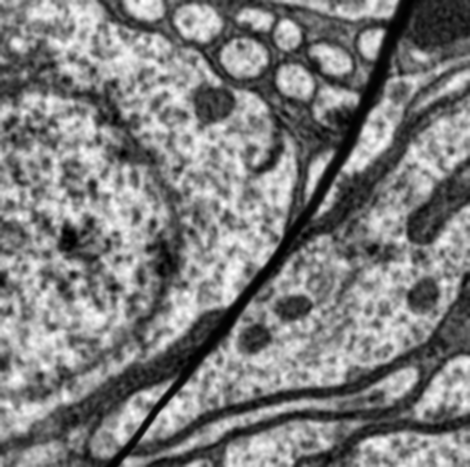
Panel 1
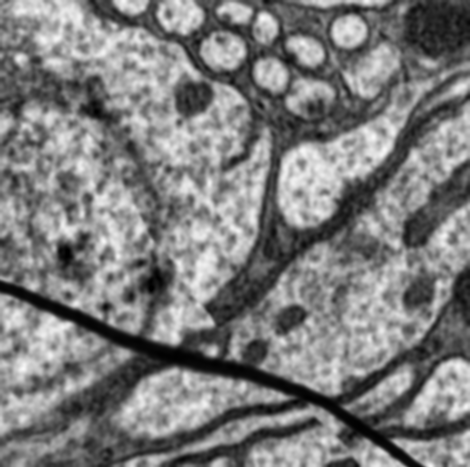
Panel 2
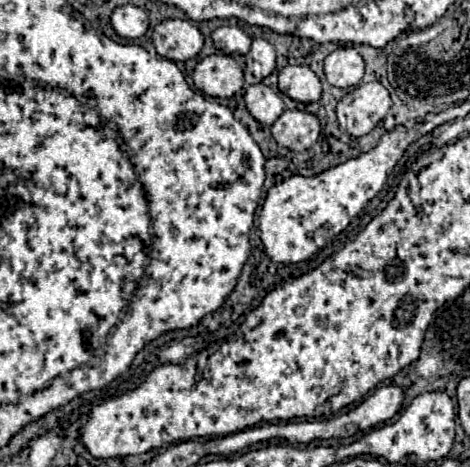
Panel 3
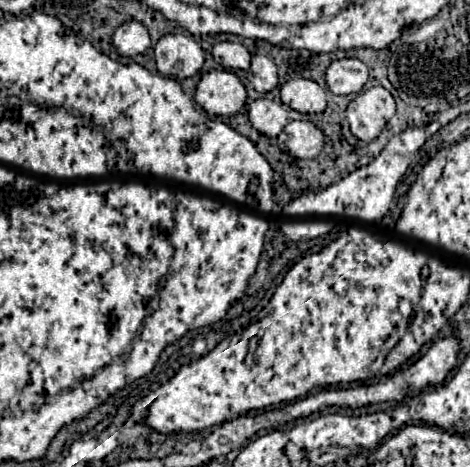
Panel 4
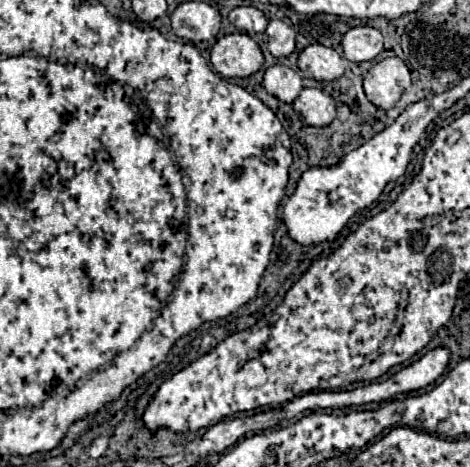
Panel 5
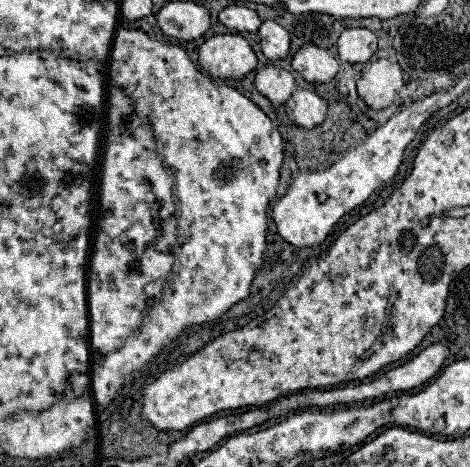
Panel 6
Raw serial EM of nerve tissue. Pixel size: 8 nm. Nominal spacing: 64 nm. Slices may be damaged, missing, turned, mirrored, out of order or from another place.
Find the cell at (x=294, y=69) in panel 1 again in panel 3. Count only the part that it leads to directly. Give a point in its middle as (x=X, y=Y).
(x=263, y=104)

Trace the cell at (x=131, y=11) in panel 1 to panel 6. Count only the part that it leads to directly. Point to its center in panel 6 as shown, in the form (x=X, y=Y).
(x=136, y=3)

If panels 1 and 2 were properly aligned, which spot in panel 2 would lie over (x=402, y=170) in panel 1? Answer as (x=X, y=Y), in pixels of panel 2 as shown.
(x=402, y=174)

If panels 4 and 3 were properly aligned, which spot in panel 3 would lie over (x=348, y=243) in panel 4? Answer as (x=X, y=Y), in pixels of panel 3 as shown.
(x=327, y=274)

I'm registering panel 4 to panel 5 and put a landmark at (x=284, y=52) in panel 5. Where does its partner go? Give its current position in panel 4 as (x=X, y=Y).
(x=268, y=89)

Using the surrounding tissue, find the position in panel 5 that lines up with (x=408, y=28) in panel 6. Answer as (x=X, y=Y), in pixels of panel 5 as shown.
(x=414, y=28)

